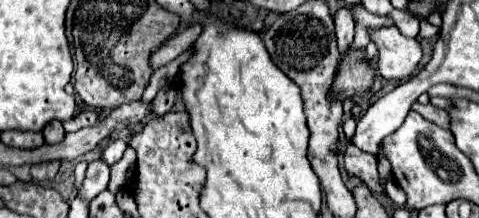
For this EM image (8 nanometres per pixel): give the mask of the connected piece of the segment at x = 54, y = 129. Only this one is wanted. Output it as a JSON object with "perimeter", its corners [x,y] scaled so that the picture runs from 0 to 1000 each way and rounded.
{"perimeter":[[[104,555],[104,564],[92,583],[88,619],[92,619],[92,638],[96,638],[100,665],[113,665],[113,656],[125,656],[125,647],[138,628],[138,601],[134,601],[134,583],[129,583],[125,555]]]}

